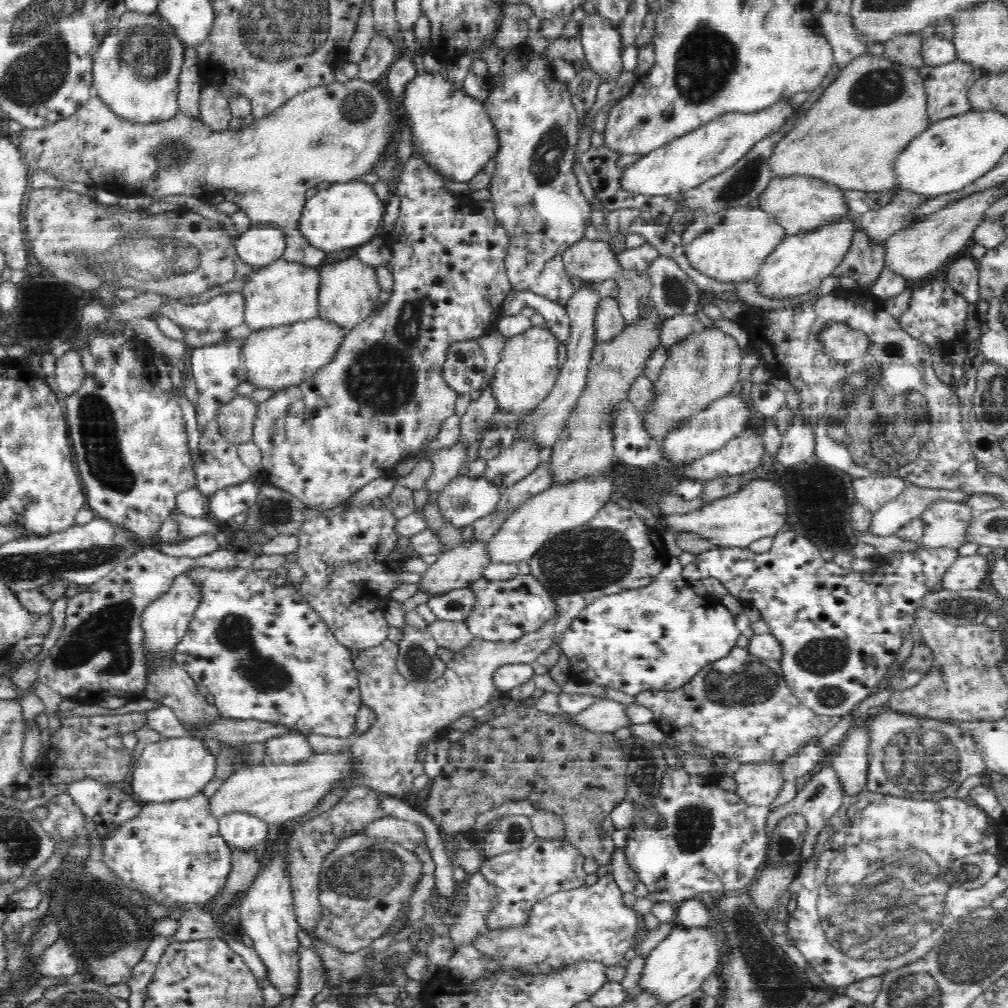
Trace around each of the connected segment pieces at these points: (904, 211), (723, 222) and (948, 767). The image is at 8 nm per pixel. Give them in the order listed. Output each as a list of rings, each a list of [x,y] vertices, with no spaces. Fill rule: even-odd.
[[[897,191],[897,197],[890,206],[855,217],[853,234],[859,232],[869,238],[884,241],[905,226],[909,214],[924,200],[926,199]]]
[[[760,207],[734,210],[723,208],[714,215],[716,218],[709,218],[707,214],[695,218],[682,234],[681,241],[685,248],[687,265],[701,276],[716,282],[730,284],[753,280],[764,260],[784,240],[784,231],[774,218]]]
[[[887,711],[867,721],[872,725],[872,754],[866,786],[870,792],[928,800],[956,797],[964,780],[986,769],[973,740],[953,726],[945,726],[935,719],[902,718]]]

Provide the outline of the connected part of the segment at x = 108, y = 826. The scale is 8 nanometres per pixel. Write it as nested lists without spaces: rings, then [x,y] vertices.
[[[84,780],[68,788],[81,812],[94,822],[98,840],[108,842],[111,832],[122,828],[126,822],[136,820],[143,808],[122,790],[105,790],[101,784]]]

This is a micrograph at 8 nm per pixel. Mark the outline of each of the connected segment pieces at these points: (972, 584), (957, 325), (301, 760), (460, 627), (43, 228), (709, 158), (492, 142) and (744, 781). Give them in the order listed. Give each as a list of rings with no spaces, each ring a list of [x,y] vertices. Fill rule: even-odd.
[[[958,556],[948,573],[942,578],[945,589],[979,590],[980,586],[990,580],[993,562],[988,556]]]
[[[932,281],[913,290],[908,310],[900,318],[899,326],[930,347],[943,342],[955,342],[965,333],[966,308],[969,303],[946,281]]]
[[[282,736],[266,742],[265,758],[260,764],[280,766],[302,766],[316,756],[316,749],[303,736]]]
[[[436,620],[427,626],[427,630],[440,647],[455,652],[468,646],[475,637],[464,622]]]
[[[42,189],[40,191],[29,191],[26,196],[26,210],[22,210],[22,225],[26,226],[26,238],[30,244],[30,252],[38,264],[49,276],[55,278],[55,283],[60,284],[62,288],[78,288],[82,296],[90,296],[90,298],[99,298],[100,292],[110,292],[116,294],[116,290],[134,290],[137,294],[156,293],[162,296],[183,297],[194,296],[213,286],[220,286],[232,280],[244,278],[252,274],[252,268],[241,262],[234,248],[234,241],[230,239],[228,233],[224,229],[224,224],[220,220],[205,219],[204,216],[194,214],[190,210],[184,211],[179,208],[172,212],[160,213],[152,215],[145,210],[128,211],[123,209],[119,204],[112,206],[104,206],[96,200],[92,200],[86,196],[79,195],[74,192],[56,189]]]
[[[786,102],[777,103],[768,111],[756,115],[729,115],[717,119],[684,138],[656,152],[650,152],[622,170],[620,191],[634,197],[666,198],[670,199],[681,192],[690,191],[706,180],[719,176],[728,170],[737,160],[767,134],[780,128],[786,119],[792,116],[793,110]]]
[[[430,69],[427,70],[427,73],[422,76],[418,76],[417,80],[410,86],[409,92],[404,96],[403,109],[406,109],[406,114],[409,117],[408,123],[410,123],[410,128],[412,129],[412,144],[413,148],[417,149],[417,154],[422,159],[424,159],[433,169],[444,176],[445,180],[456,183],[470,183],[472,180],[478,178],[478,176],[483,175],[484,170],[488,168],[488,164],[496,162],[498,160],[498,154],[502,150],[502,141],[500,141],[500,135],[498,135],[498,128],[492,123],[492,120],[488,117],[488,114],[484,111],[484,106],[482,103],[478,102],[470,96],[466,96],[462,90],[462,86],[454,87],[450,85],[448,81],[444,81],[444,77],[432,77],[432,74],[429,73]]]
[[[773,762],[740,765],[732,777],[736,782],[733,794],[737,800],[746,807],[769,808],[782,790],[783,779],[777,766]]]

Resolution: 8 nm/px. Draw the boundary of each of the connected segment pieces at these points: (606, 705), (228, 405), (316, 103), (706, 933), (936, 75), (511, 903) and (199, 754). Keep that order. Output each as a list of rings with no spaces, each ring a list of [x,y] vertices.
[[[595,699],[582,714],[572,717],[594,732],[618,732],[633,724],[628,705],[612,699]]]
[[[232,396],[230,400],[215,408],[213,419],[219,434],[228,444],[248,444],[253,441],[256,406],[250,397]]]
[[[349,79],[346,82],[334,81],[330,84],[316,86],[316,88],[308,88],[296,96],[293,96],[282,104],[280,108],[274,110],[272,114],[264,116],[262,118],[255,119],[250,126],[242,126],[241,128],[226,128],[220,130],[214,130],[206,122],[203,122],[199,117],[193,118],[191,114],[183,112],[178,109],[178,112],[168,118],[168,120],[162,120],[160,122],[152,122],[148,124],[130,123],[126,120],[120,119],[118,116],[112,115],[112,112],[108,111],[102,102],[92,95],[87,104],[79,111],[76,112],[70,119],[61,121],[54,124],[52,127],[44,129],[26,129],[18,131],[15,134],[11,134],[11,137],[19,147],[20,152],[27,163],[27,167],[30,172],[44,172],[44,174],[50,174],[54,176],[58,181],[72,182],[72,184],[84,184],[89,188],[102,189],[102,190],[114,190],[119,188],[126,188],[133,191],[136,195],[149,195],[150,197],[166,197],[166,196],[193,196],[198,200],[207,201],[213,198],[222,198],[224,202],[230,202],[236,206],[238,212],[242,212],[246,218],[248,218],[249,228],[259,228],[260,226],[271,226],[281,232],[281,235],[285,238],[285,252],[283,253],[283,261],[290,264],[299,264],[306,268],[313,268],[313,270],[319,270],[323,267],[322,262],[326,255],[319,250],[316,250],[309,246],[299,231],[299,220],[302,209],[309,192],[314,193],[317,191],[317,187],[321,182],[344,183],[350,180],[354,180],[363,174],[370,172],[371,166],[377,161],[379,152],[385,145],[387,134],[390,129],[390,112],[392,107],[385,98],[384,93],[380,92],[376,86],[372,83],[356,79]]]
[[[674,926],[671,933],[644,959],[639,986],[660,1007],[678,1003],[701,990],[704,981],[716,971],[718,956],[716,937],[710,928],[684,930]]]
[[[954,60],[949,64],[938,67],[928,67],[923,65],[918,71],[918,77],[926,89],[928,121],[930,124],[937,124],[942,120],[954,119],[965,116],[971,112],[968,105],[967,95],[970,88],[984,76],[984,73],[970,65]]]
[[[536,840],[534,844],[522,850],[484,857],[479,872],[488,879],[488,882],[501,888],[500,906],[490,916],[488,928],[520,924],[520,921],[525,921],[533,904],[558,892],[582,888],[588,878],[588,873],[584,870],[586,860],[587,858],[575,846],[565,840],[560,842]]]
[[[162,738],[160,741],[146,745],[135,770],[130,776],[132,794],[144,805],[174,803],[176,800],[188,800],[204,791],[214,778],[216,770],[215,756],[196,738]]]

